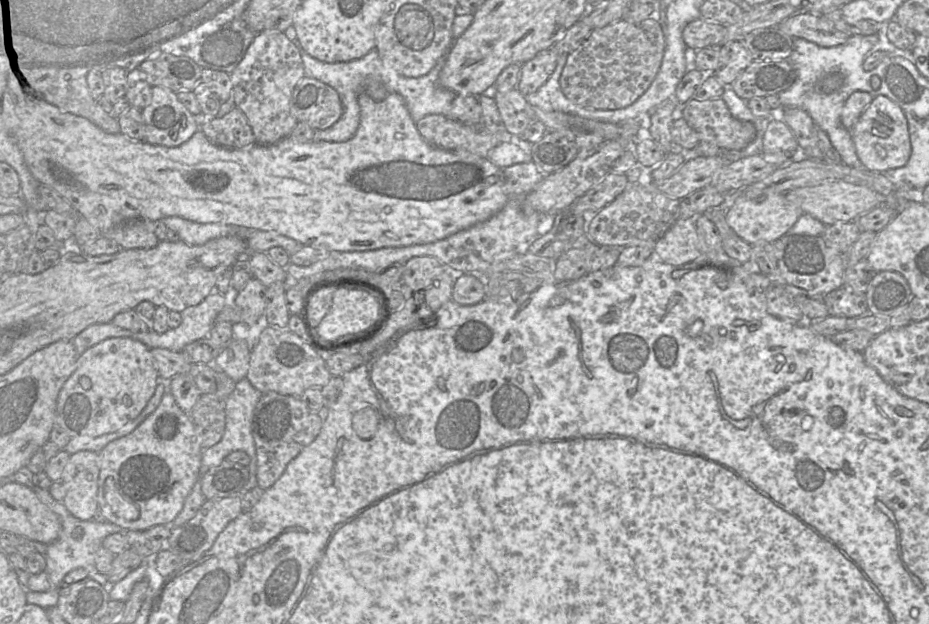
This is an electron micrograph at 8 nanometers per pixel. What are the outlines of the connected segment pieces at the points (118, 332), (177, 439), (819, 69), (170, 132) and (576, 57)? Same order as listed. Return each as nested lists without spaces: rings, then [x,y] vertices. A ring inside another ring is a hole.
[[[112,323],[90,325],[75,336],[71,342],[76,350],[76,353],[81,355],[88,348],[98,344],[99,342],[115,337],[131,338],[140,341],[143,344],[147,344],[147,341],[142,338],[142,332],[133,332],[122,329]]]
[[[167,391],[156,410],[134,431],[110,442],[98,452],[98,484],[102,485],[106,478],[112,478],[119,493],[139,509],[139,518],[126,522],[118,517],[104,497],[103,487],[99,487],[98,503],[102,514],[108,522],[124,530],[141,523],[145,523],[145,527],[134,531],[145,531],[158,525],[173,525],[185,499],[202,474],[203,451],[200,430]]]
[[[878,34],[850,36],[842,45],[822,47],[803,38],[793,38],[793,51],[789,60],[798,72],[798,79],[789,89],[764,97],[771,110],[792,107],[807,111],[814,122],[826,132],[832,145],[840,154],[842,163],[860,171],[865,171],[866,168],[862,166],[856,154],[851,131],[841,124],[840,118],[844,103],[853,92],[874,91],[881,84],[879,77],[865,74],[863,68],[866,56],[873,51],[878,51],[876,50],[878,41]],[[833,72],[840,72],[843,75],[843,84],[840,89],[832,93],[824,93],[819,89],[819,81]]]
[[[152,87],[151,102],[141,110],[144,141],[153,145],[176,147],[198,131],[194,115],[177,99],[176,93]]]
[[[622,18],[594,29],[576,50],[568,54],[559,79],[560,88],[577,105],[604,110],[625,108],[653,82],[660,69],[665,46],[665,30],[654,18],[638,24]]]

